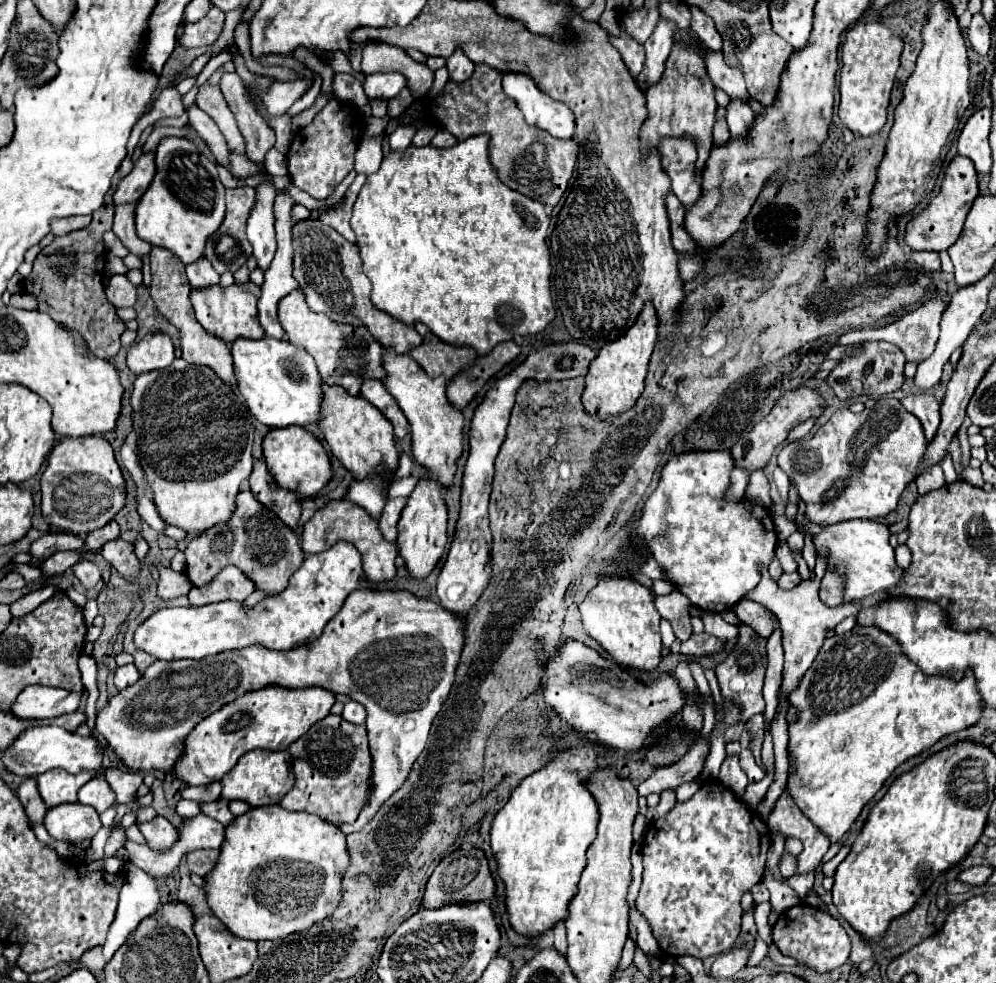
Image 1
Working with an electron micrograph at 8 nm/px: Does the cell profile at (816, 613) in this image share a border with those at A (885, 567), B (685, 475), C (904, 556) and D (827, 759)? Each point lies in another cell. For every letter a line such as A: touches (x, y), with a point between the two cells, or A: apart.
A: touches (826, 560)
B: touches (760, 579)
C: apart
D: touches (806, 671)

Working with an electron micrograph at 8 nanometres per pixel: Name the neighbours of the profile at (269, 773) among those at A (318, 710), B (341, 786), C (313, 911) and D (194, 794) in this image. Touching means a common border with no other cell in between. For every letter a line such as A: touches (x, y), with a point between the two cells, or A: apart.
A: touches (252, 750)
B: touches (293, 776)
C: touches (265, 805)
D: touches (221, 789)

